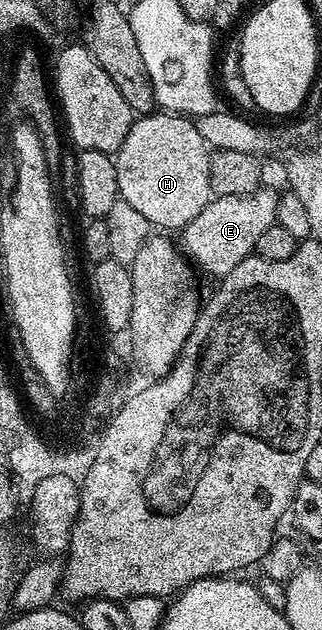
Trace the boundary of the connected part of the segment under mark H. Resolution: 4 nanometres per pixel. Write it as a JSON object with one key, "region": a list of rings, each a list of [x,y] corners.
{"region":[[[166,110],[140,115],[113,156],[119,199],[134,206],[156,229],[181,230],[213,198],[209,186],[211,153],[194,119]]]}

